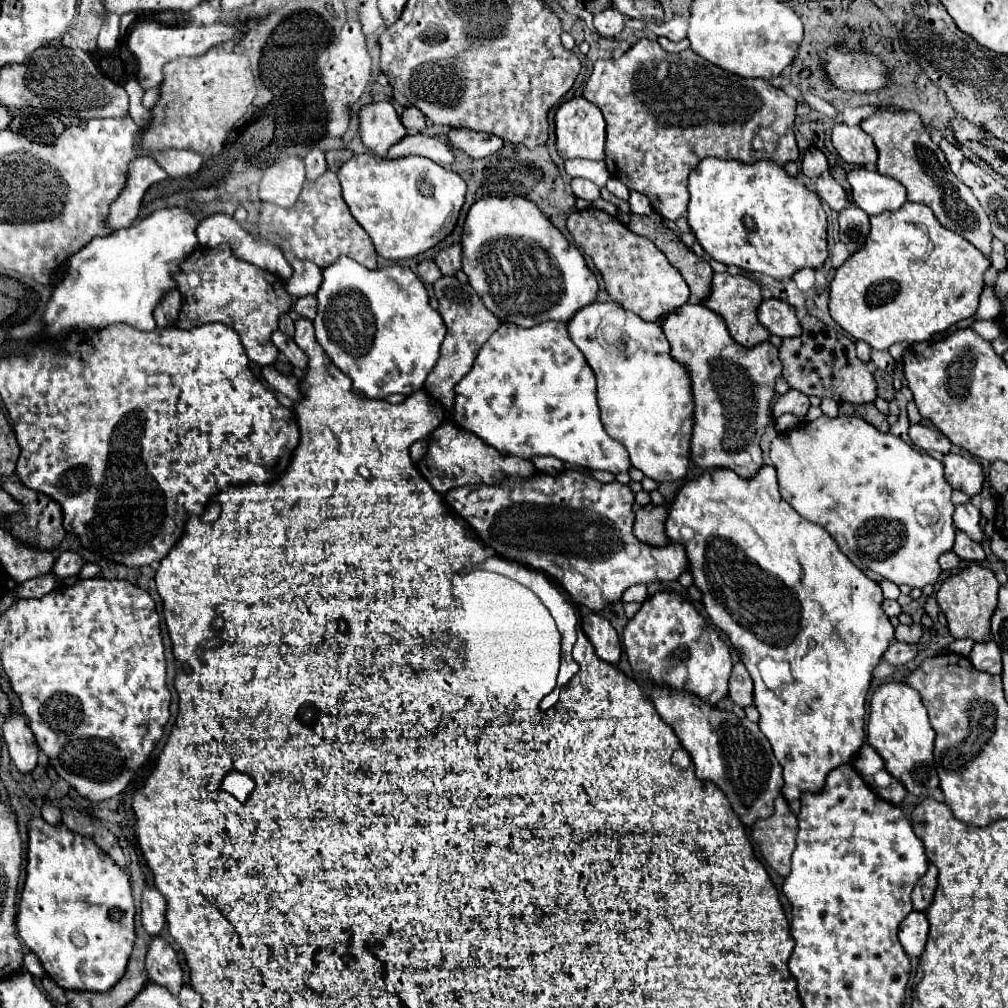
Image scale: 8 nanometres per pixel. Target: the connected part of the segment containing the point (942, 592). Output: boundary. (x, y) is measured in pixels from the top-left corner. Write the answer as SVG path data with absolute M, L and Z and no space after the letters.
M968 565L966 569L944 579L936 593L936 601L942 613L948 619L948 629L954 639L972 639L972 641L988 641L990 639L990 617L996 609L998 587L994 573L980 565Z

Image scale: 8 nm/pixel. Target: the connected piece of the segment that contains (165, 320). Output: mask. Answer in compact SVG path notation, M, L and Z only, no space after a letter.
M170 291L164 301L156 307L156 323L158 327L172 327L180 315L180 307L182 307L182 297L178 291Z

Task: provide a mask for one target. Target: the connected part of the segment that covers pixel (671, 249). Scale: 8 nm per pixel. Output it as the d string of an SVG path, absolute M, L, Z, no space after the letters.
M632 213L632 215L630 215L630 221L628 221L628 229L634 231L636 235L648 237L648 239L668 257L668 261L680 271L680 275L684 277L684 281L686 281L688 287L690 287L690 303L702 303L702 299L708 297L708 293L710 293L710 283L712 283L712 275L714 275L712 267L708 265L708 261L696 257L696 255L682 243L680 237L678 237L670 227L666 227L666 223L662 221L660 215L652 213L652 215L648 215L648 217L642 217L642 215L634 215L634 213Z

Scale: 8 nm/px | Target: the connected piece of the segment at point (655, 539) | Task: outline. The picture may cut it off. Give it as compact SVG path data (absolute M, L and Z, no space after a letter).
M650 503L638 509L634 519L634 537L652 547L666 547L670 539L664 533L664 521L666 521L664 507L656 507Z

